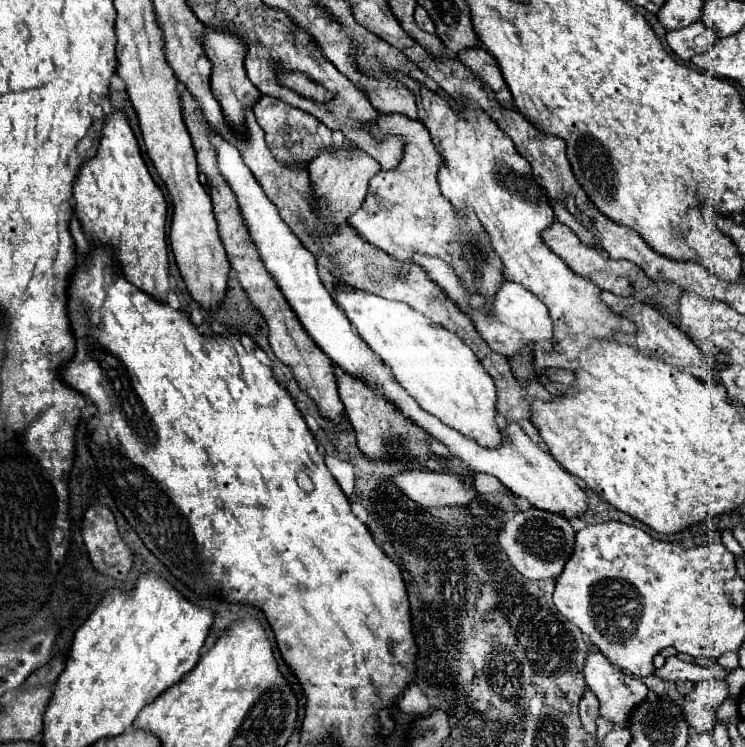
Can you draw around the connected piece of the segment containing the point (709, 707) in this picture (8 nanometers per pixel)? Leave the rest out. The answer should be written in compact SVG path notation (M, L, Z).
M723 679L699 681L689 695L685 695L683 711L695 731L711 731L715 725L715 713L729 695L729 685Z

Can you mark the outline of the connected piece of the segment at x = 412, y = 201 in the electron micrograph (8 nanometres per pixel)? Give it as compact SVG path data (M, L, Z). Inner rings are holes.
M379 115L375 133L375 137L387 133L401 135L405 139L405 153L399 169L381 171L369 181L367 197L349 217L349 225L363 241L387 251L397 261L411 261L413 251L443 257L451 263L455 273L475 289L475 305L483 305L483 297L503 281L503 275L499 273L499 257L495 257L495 251L487 241L487 233L483 233L483 227L475 221L475 213L463 213L463 217L459 217L459 213L451 209L451 203L439 193L437 173L443 159L435 149L429 131L419 121L411 121L407 117Z

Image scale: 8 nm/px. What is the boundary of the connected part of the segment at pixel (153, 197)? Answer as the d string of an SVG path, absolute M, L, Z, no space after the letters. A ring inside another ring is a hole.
M113 111L101 127L97 153L87 159L73 183L75 215L93 243L111 245L123 275L147 295L167 301L169 259L165 241L167 203L141 157L137 139L123 111Z

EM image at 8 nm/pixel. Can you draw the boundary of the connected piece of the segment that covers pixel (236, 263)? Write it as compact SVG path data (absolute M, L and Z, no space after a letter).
M187 89L183 91L181 101L183 101L185 125L191 133L193 147L197 151L199 169L207 175L207 181L211 181L209 193L211 193L211 199L213 199L215 217L217 217L217 223L219 223L219 235L221 235L221 241L227 249L229 263L231 263L233 271L237 273L239 283L247 291L251 303L263 313L263 317L269 325L269 343L271 343L271 349L277 355L277 359L293 369L293 375L295 375L301 391L305 391L311 399L315 399L321 415L331 417L335 421L335 417L343 417L345 409L343 409L343 403L341 403L339 393L337 393L333 363L311 339L307 339L307 333L303 333L303 327L295 321L295 315L291 313L291 309L287 309L287 301L283 301L281 293L275 289L275 281L271 281L271 277L267 277L263 263L259 263L259 255L255 253L255 245L251 245L251 241L247 241L247 229L243 229L243 219L239 217L239 209L235 209L235 197L231 197L231 189L227 189L227 183L219 177L219 169L215 165L215 153L211 153L211 145L207 145L207 133L203 133L203 125L199 125L199 121L205 121L205 119L203 119L203 115L191 117L191 109L197 107L197 101L187 93Z

